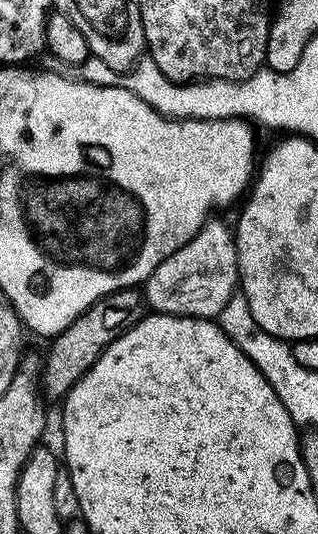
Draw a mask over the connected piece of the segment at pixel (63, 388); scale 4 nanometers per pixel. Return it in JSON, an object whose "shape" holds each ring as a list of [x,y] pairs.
{"shape":[[[130,288],[127,290],[116,290],[91,304],[63,332],[59,332],[48,343],[49,351],[44,351],[43,365],[39,375],[40,385],[43,387],[43,394],[46,399],[64,399],[77,381],[92,368],[95,360],[119,337],[125,330],[145,317],[147,303],[145,295],[140,289]]]}

